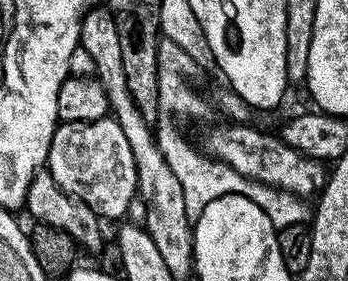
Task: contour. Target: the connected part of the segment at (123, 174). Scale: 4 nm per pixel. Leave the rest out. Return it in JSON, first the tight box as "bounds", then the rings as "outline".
{"bounds":[45,116,138,218],"outline":[[[113,116],[88,123],[61,122],[52,135],[45,168],[65,193],[82,201],[99,218],[122,217],[138,193],[136,161]]]}

